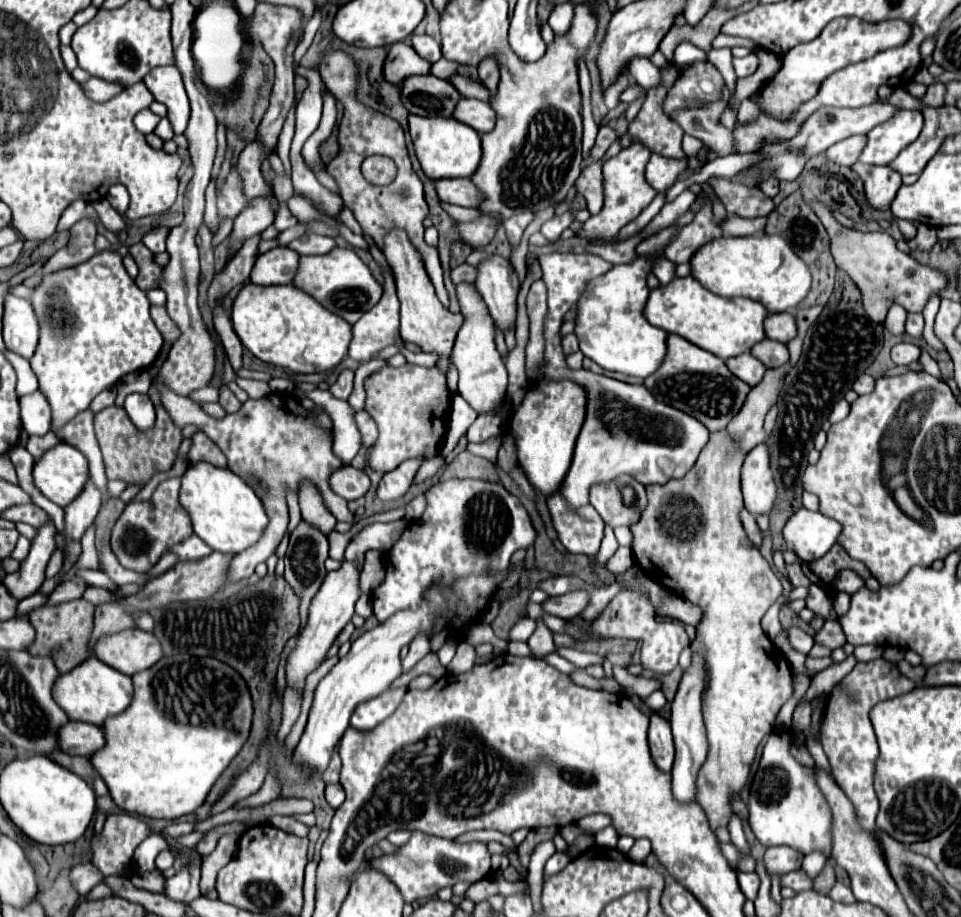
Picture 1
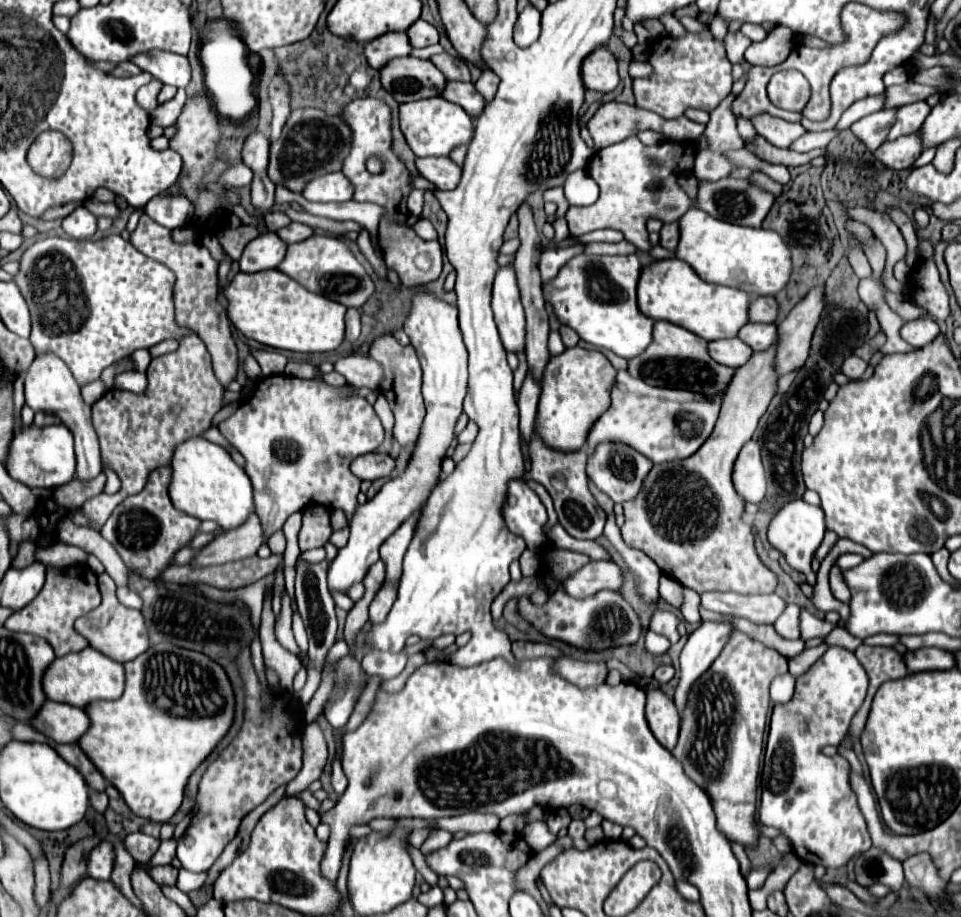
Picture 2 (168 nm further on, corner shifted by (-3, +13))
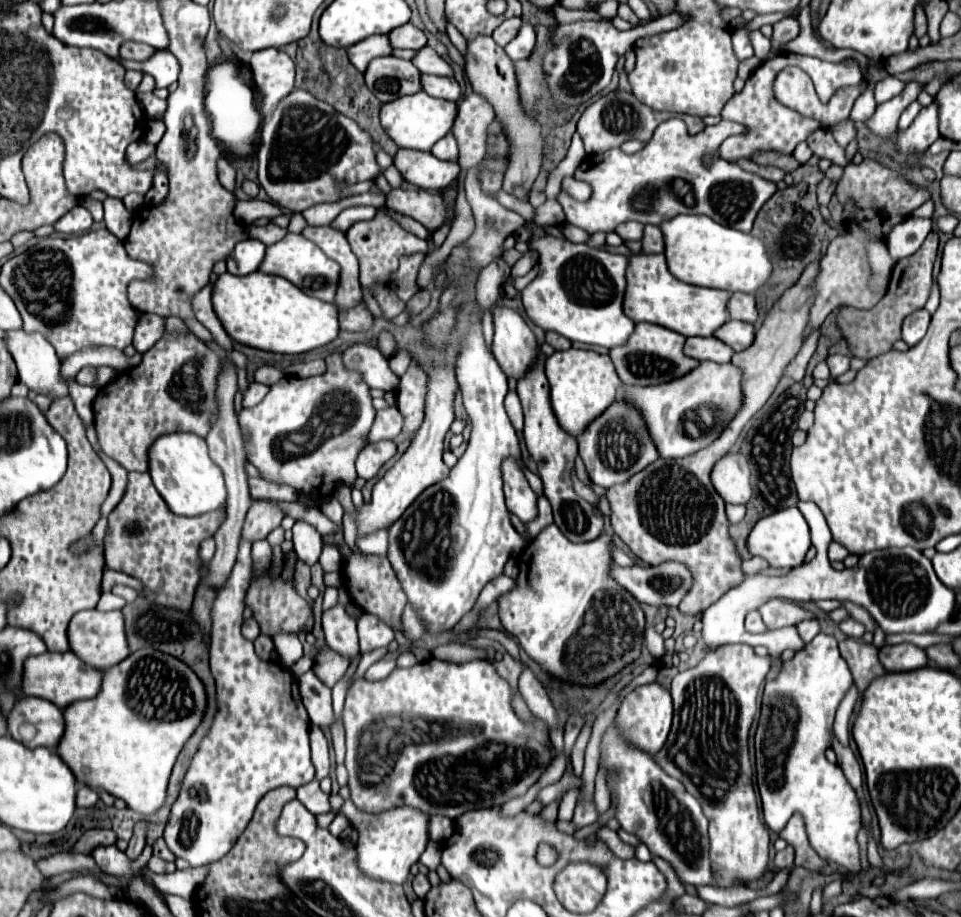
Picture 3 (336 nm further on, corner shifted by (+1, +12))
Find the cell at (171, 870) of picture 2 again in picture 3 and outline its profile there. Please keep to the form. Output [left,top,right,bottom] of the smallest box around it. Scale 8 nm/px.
[148,856,176,874]

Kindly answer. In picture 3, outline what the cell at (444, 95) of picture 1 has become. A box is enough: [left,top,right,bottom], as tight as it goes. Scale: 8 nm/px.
[364,56,422,104]

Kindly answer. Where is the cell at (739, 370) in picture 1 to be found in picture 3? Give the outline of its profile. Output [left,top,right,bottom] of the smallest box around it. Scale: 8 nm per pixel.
[686,336,734,364]

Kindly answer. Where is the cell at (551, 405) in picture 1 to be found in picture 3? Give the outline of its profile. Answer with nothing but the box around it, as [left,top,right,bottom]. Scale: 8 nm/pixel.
[546,348,620,438]

